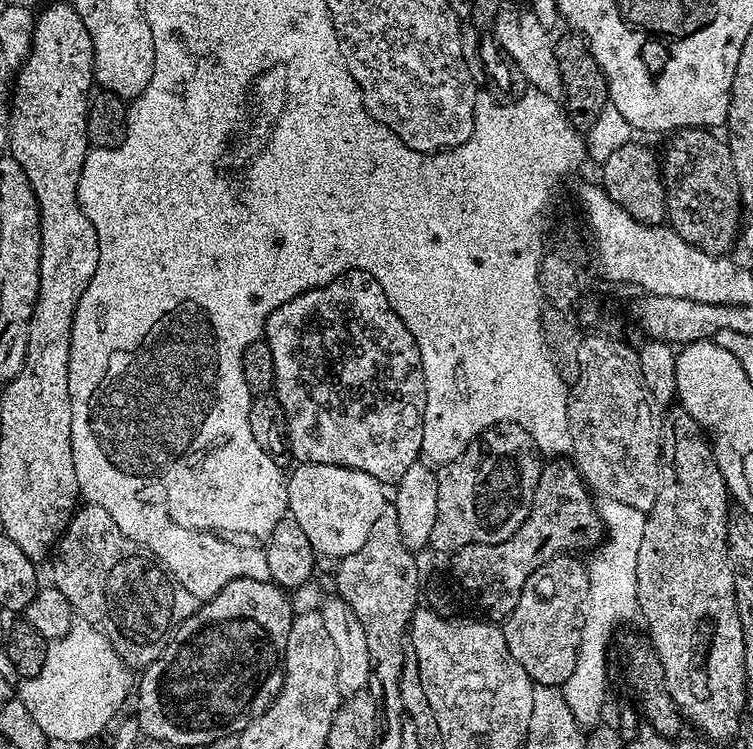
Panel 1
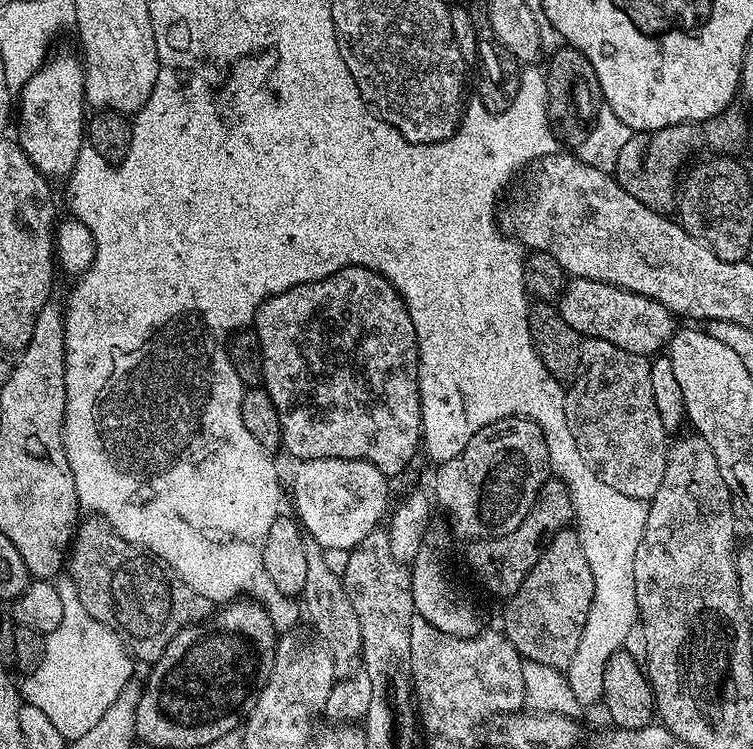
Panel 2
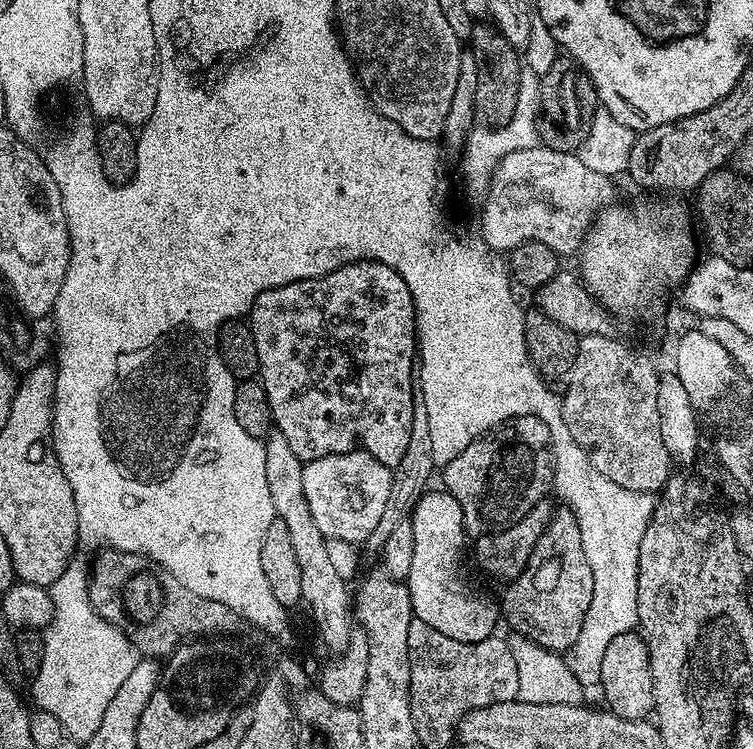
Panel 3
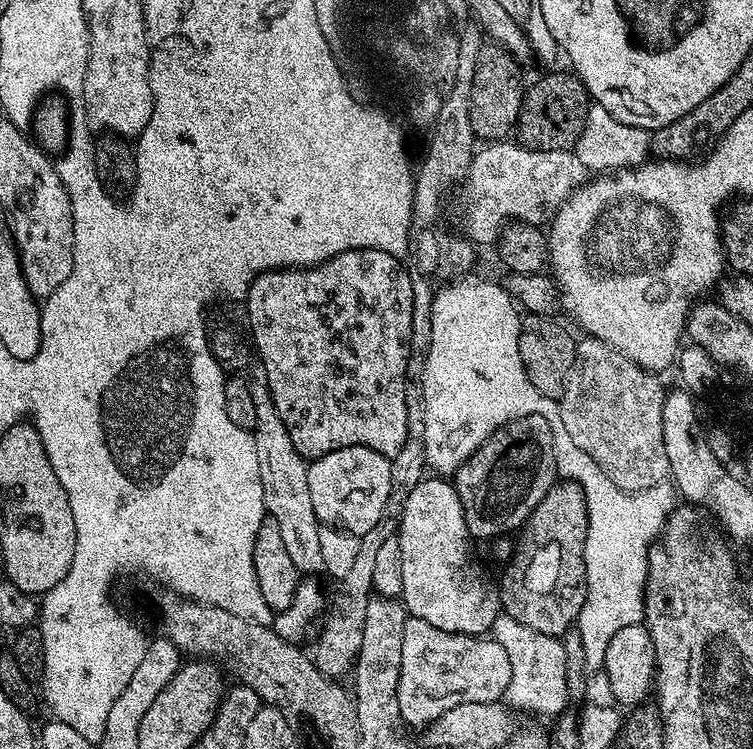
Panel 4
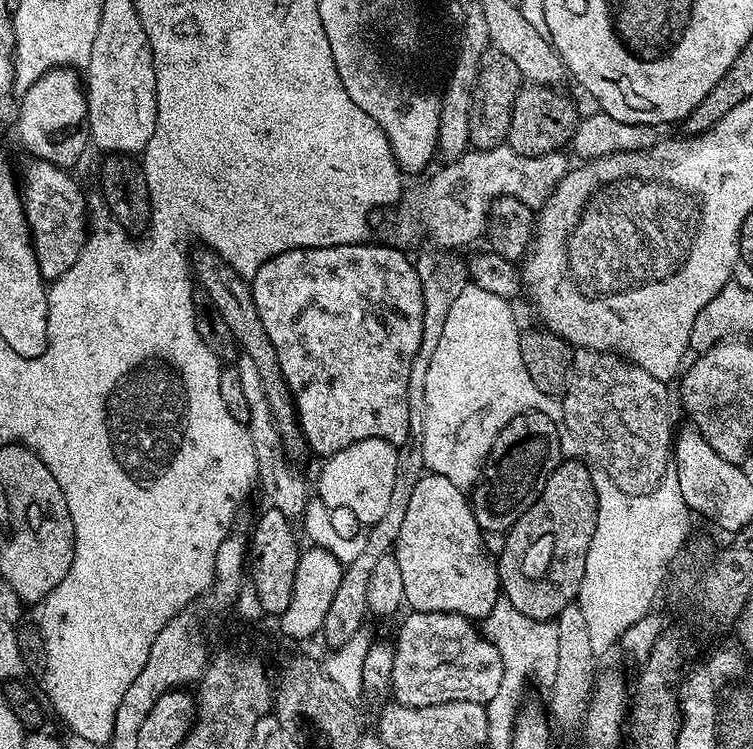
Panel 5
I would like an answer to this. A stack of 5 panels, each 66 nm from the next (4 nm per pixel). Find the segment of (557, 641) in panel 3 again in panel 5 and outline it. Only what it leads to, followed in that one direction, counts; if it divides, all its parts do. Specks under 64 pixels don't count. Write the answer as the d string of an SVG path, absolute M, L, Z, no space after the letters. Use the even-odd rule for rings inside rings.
M561 459L535 502L525 510L522 518L518 518L518 522L514 522L512 528L503 533L504 549L498 555L500 587L508 603L516 610L522 610L526 618L555 621L556 616L562 614L562 610L566 610L566 606L580 595L580 584L584 581L586 570L586 554L590 550L590 538L594 538L596 525L593 469L583 459L580 460Z

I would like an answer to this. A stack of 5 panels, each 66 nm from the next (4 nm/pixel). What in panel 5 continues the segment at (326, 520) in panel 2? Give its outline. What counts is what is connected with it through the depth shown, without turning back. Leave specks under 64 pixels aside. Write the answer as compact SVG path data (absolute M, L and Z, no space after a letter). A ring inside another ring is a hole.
M366 438L338 450L338 454L327 457L323 464L318 496L327 508L345 508L358 523L364 524L360 526L374 525L386 514L390 494L394 491L394 474L398 474L397 445L382 438Z

